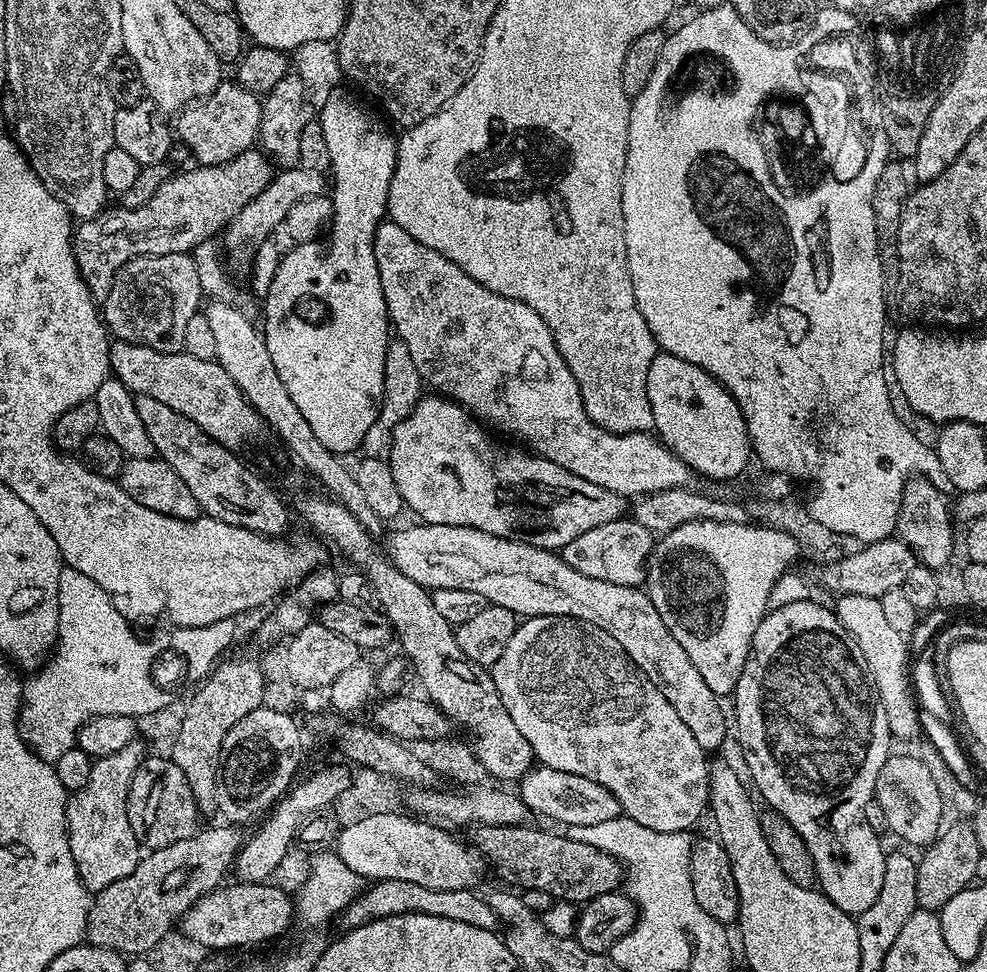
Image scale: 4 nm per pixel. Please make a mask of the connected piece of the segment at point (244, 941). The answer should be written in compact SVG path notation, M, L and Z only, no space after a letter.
M232 882L232 885L230 884L215 888L210 894L198 898L198 902L194 902L194 906L190 906L190 910L185 916L181 916L178 928L179 931L186 934L186 938L194 938L194 942L198 942L206 950L212 950L212 948L244 948L247 944L264 944L267 940L282 935L291 924L294 924L293 897L287 896L282 889L275 888L275 883L242 884Z

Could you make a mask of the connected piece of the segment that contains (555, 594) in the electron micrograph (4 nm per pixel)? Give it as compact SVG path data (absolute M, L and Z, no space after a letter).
M416 522L413 528L404 528L389 538L386 555L406 578L414 578L423 588L474 590L474 594L482 594L489 604L506 606L506 610L520 618L569 616L598 626L598 630L606 630L606 634L626 650L634 666L641 668L646 678L658 686L662 698L678 710L678 718L690 726L694 742L698 742L705 753L712 754L723 742L724 735L727 732L729 735L729 721L728 724L724 721L724 712L720 709L721 697L706 686L678 638L674 638L666 622L662 622L662 614L654 610L654 602L650 602L647 591L639 587L614 586L614 582L602 582L602 578L586 578L586 574L578 574L574 566L566 566L555 551L486 534L486 530L474 530L470 526Z

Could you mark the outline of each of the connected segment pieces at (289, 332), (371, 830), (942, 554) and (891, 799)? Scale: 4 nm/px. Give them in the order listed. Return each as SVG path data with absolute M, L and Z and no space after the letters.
M336 90L331 94L323 97L322 103L324 104L321 106L319 105L318 108L318 119L320 121L320 125L322 126L322 134L326 134L326 146L330 150L330 162L332 163L332 167L330 169L330 199L332 202L332 219L330 221L330 233L332 232L332 237L329 238L328 241L323 244L323 239L317 238L315 240L311 240L310 242L306 242L305 244L298 244L292 247L289 247L289 252L285 251L283 255L280 257L280 265L278 266L278 270L274 274L274 278L270 282L270 286L268 287L266 295L263 297L264 300L264 324L262 323L262 331L264 333L264 341L266 342L266 350L270 350L270 359L274 361L274 367L278 370L278 378L282 378L283 384L286 386L287 392L290 394L290 398L294 398L294 403L297 404L298 410L305 416L307 424L311 426L314 430L314 438L318 438L318 442L322 442L322 446L326 446L326 450L330 450L334 454L345 454L344 452L352 452L355 450L356 447L359 446L360 443L363 442L364 439L368 436L368 431L371 430L372 427L376 424L376 419L379 416L382 416L382 405L384 402L384 363L386 362L386 346L388 345L390 339L390 321L387 312L387 304L386 298L383 296L382 290L382 282L379 280L379 270L378 270L378 263L375 261L375 254L374 254L374 238L375 238L375 231L378 230L381 221L385 219L387 210L388 210L388 195L390 194L390 182L393 178L394 166L396 165L396 141L397 137L395 135L391 136L390 133L384 129L384 124L380 120L375 120L374 117L371 116L370 113L367 112L366 109L363 108L360 104L355 104L354 101L348 100L348 96L346 93L341 92L341 90Z
M403 811L375 814L354 825L341 827L339 836L334 841L336 855L350 866L350 870L368 882L378 880L397 880L398 882L418 882L418 886L426 886L429 890L466 890L475 889L476 883L486 872L486 861L467 839L459 840L451 836L447 827L436 822L429 822L415 815L403 816Z
M923 474L913 475L906 482L902 502L898 506L895 535L907 548L916 554L917 561L933 570L941 570L952 556L952 524L954 516L950 511L949 497L934 486Z
M901 754L889 755L878 774L875 797L882 804L892 836L901 836L906 843L919 846L927 846L939 836L941 796L938 795L937 784L933 783L933 775L922 761Z

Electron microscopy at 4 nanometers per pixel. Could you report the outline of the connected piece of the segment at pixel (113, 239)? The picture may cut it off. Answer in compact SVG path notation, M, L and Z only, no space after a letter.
M256 146L226 163L199 165L193 169L170 176L140 207L108 208L77 225L73 233L75 260L81 280L91 290L94 300L103 302L107 298L117 271L131 258L193 253L256 198L276 173L271 159Z

